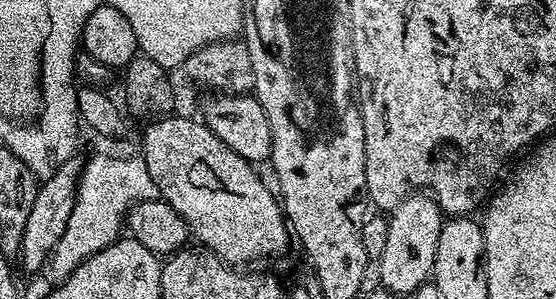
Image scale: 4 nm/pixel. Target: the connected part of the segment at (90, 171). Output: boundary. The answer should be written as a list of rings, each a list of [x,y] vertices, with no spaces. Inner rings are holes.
[[[98,155],[88,159],[78,181],[77,197],[68,225],[46,266],[47,273],[49,272],[54,279],[53,282],[59,283],[66,279],[88,256],[95,255],[100,249],[115,242],[119,238],[120,229],[123,230],[128,212],[134,205],[157,198],[158,186],[152,181],[147,163],[141,156]]]

